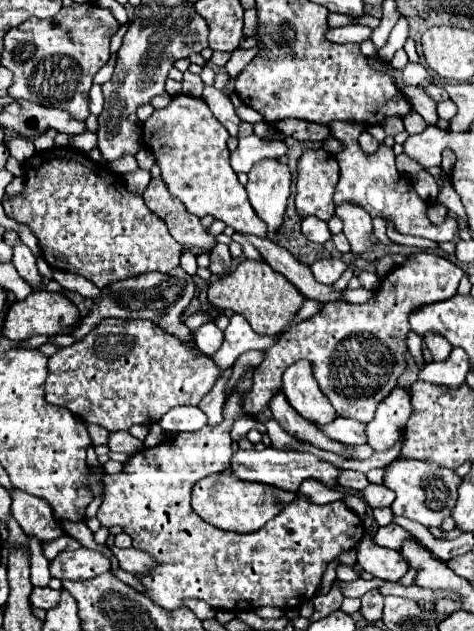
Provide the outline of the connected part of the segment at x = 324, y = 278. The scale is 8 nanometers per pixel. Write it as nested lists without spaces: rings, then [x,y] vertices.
[[[329,257],[329,259],[317,259],[313,265],[311,265],[311,271],[315,275],[315,279],[323,285],[331,285],[335,283],[343,271],[347,269],[347,265],[341,261],[341,259],[335,259],[335,257]]]

